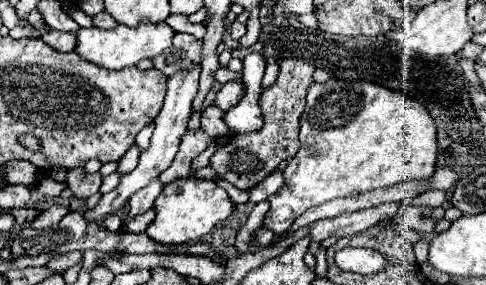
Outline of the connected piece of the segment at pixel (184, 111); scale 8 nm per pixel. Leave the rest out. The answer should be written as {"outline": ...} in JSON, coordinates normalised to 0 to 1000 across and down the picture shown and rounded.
{"outline":[[[399,232],[399,239],[383,246],[383,253],[366,253],[362,267],[346,274],[342,351],[337,351],[337,372],[333,372],[329,400],[321,407],[321,456],[317,456],[317,470],[309,484],[309,512],[288,540],[284,582],[267,611],[251,618],[243,660],[222,674],[222,681],[214,681],[206,716],[173,751],[177,779],[210,779],[222,758],[247,744],[276,674],[284,674],[296,653],[305,653],[313,632],[321,632],[358,568],[358,547],[366,540],[370,484],[374,484],[374,470],[387,463],[387,414],[391,414],[391,393],[395,393],[395,351],[399,351],[403,323],[407,323],[407,274],[412,274],[412,239],[407,232]]]}

